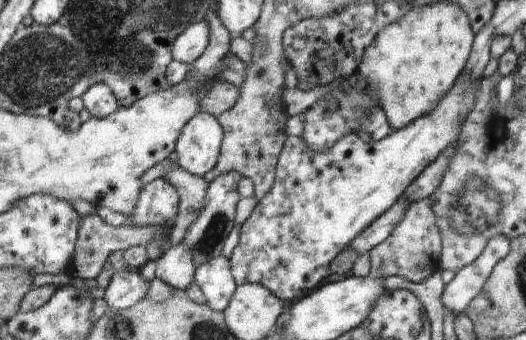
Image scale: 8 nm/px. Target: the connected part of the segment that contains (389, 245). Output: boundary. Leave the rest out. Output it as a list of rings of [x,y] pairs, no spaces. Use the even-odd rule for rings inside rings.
[[[427,198],[410,203],[403,212],[404,216],[398,221],[388,238],[368,251],[371,264],[369,275],[371,277],[382,279],[398,275],[412,282],[423,282],[440,269],[442,239],[431,204],[432,201]]]

